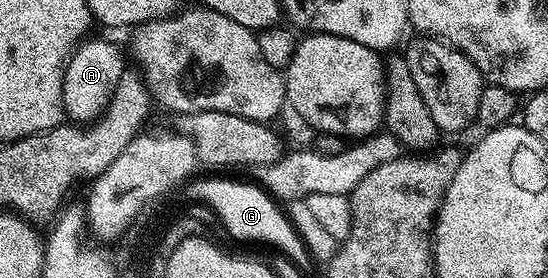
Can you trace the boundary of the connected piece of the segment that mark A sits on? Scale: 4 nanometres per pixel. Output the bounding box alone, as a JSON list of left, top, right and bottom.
[62,37,123,125]

